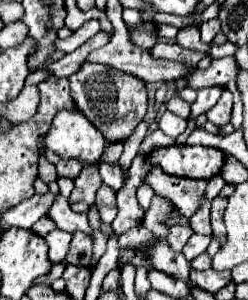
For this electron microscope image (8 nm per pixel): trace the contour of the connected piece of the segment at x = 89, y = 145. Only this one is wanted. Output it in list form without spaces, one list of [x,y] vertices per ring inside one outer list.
[[[61,110],[47,136],[45,144],[61,158],[79,158],[83,164],[99,160],[105,148],[103,134],[81,114],[81,110]]]

